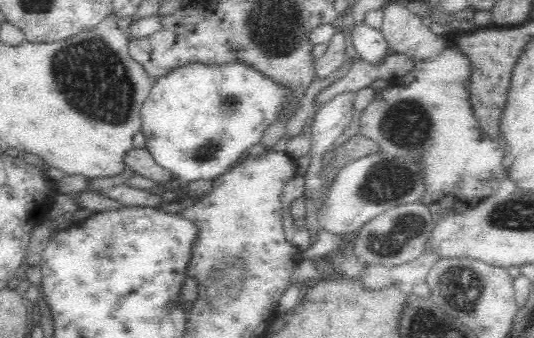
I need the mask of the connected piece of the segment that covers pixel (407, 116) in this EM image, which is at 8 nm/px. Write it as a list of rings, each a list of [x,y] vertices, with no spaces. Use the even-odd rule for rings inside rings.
[[[452,45],[435,57],[418,61],[414,70],[398,81],[386,84],[363,109],[359,118],[359,133],[374,140],[380,152],[393,157],[416,159],[422,165],[426,194],[418,201],[422,201],[432,214],[442,213],[446,216],[477,207],[485,198],[500,190],[502,181],[507,178],[505,148],[481,130],[474,116],[467,89],[470,76],[470,58]]]

